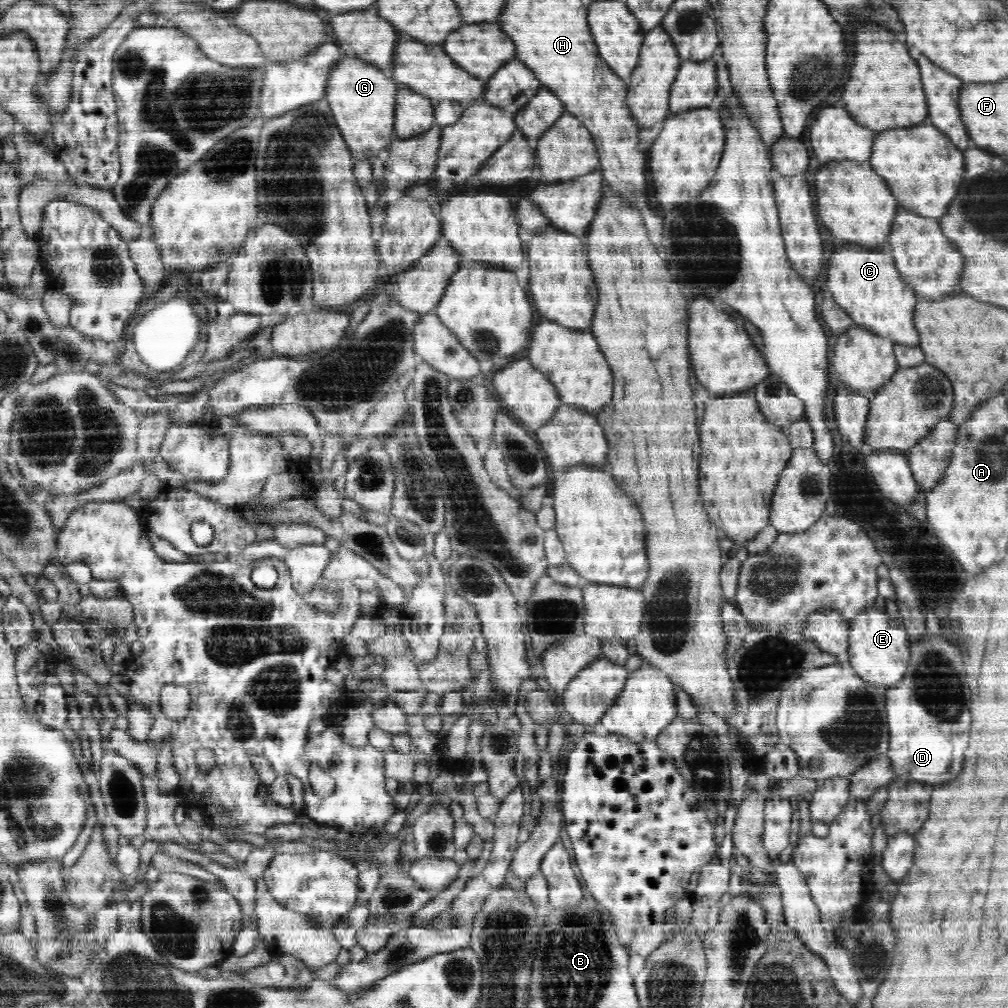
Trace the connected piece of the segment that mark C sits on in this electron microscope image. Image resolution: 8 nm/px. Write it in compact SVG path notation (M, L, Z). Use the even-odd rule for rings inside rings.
M844 248L834 251L828 261L828 280L825 284L833 300L852 317L856 326L868 329L881 337L888 337L895 343L918 346L920 334L915 326L915 306L920 300L914 290L900 276L895 258L889 248L862 250Z

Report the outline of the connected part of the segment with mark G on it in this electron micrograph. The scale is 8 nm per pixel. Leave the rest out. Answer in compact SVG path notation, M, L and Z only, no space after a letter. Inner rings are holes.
M342 58L328 76L326 98L336 126L340 128L354 161L366 161L387 149L394 139L396 93L399 91L389 73L358 58Z

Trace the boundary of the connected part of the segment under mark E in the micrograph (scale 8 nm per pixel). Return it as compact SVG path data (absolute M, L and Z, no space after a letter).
M868 608L855 616L849 628L849 648L846 658L855 668L858 676L878 687L895 687L907 674L908 662L911 659L911 642L904 625L888 615L884 608Z

